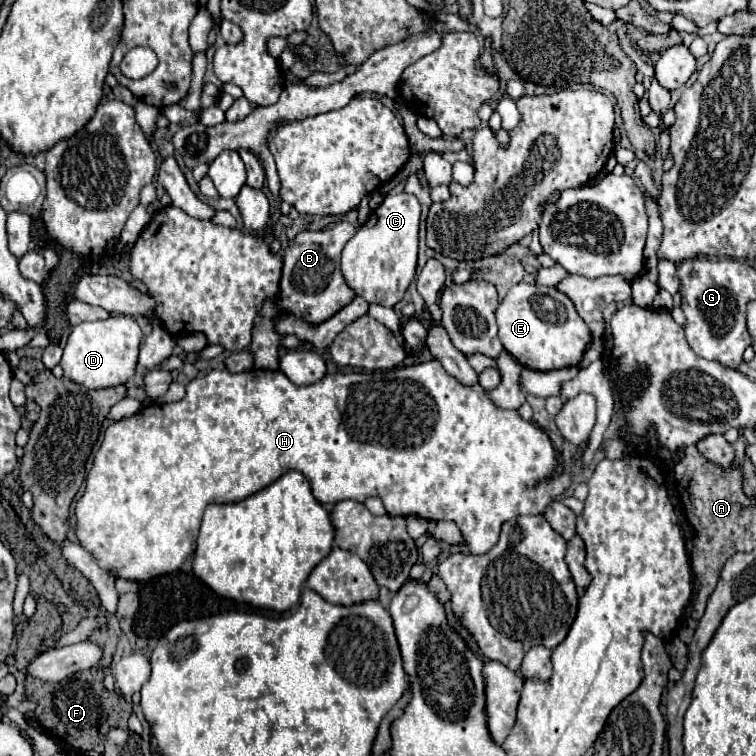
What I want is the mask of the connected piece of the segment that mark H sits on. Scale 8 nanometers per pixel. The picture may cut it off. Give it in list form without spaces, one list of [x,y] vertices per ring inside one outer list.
[[[432,359],[432,361],[426,361],[426,363],[418,363],[418,365],[412,365],[412,367],[398,367],[398,369],[390,369],[390,371],[362,371],[362,373],[334,373],[334,375],[326,375],[324,379],[320,379],[318,383],[314,385],[308,385],[308,387],[302,387],[302,385],[294,385],[282,371],[266,371],[266,369],[252,369],[252,371],[244,371],[244,373],[230,373],[230,371],[210,371],[208,375],[204,377],[198,377],[198,379],[192,379],[188,385],[186,385],[186,397],[178,403],[168,403],[168,405],[158,405],[158,403],[152,403],[150,407],[142,407],[136,415],[128,417],[128,419],[120,419],[120,421],[114,421],[108,425],[106,433],[104,433],[104,441],[94,457],[94,465],[88,473],[88,479],[86,479],[86,489],[84,489],[84,495],[80,497],[80,501],[76,503],[76,535],[80,539],[80,545],[90,551],[94,555],[94,559],[100,563],[102,569],[106,569],[110,575],[114,577],[124,577],[124,579],[132,579],[132,581],[148,581],[152,577],[158,577],[158,575],[164,575],[164,573],[172,573],[176,571],[182,561],[194,553],[196,549],[196,537],[198,537],[198,529],[200,529],[200,521],[202,521],[202,515],[204,515],[204,507],[208,503],[232,503],[232,501],[240,501],[240,499],[246,499],[248,495],[264,489],[266,485],[274,483],[280,475],[288,473],[288,471],[300,471],[308,481],[310,481],[310,487],[312,487],[312,495],[318,503],[322,505],[334,505],[338,501],[344,501],[344,499],[354,499],[354,501],[360,501],[364,503],[366,499],[370,497],[380,497],[388,515],[400,515],[400,517],[422,517],[426,521],[454,521],[460,529],[460,533],[464,535],[464,541],[468,545],[468,551],[472,555],[484,555],[488,553],[488,549],[492,549],[492,545],[496,545],[498,541],[498,535],[500,535],[500,527],[504,525],[504,521],[512,521],[520,515],[544,515],[544,511],[550,507],[550,503],[554,503],[558,497],[562,497],[566,493],[566,489],[570,487],[572,483],[572,475],[566,473],[566,471],[558,471],[558,457],[556,457],[556,449],[552,447],[548,435],[532,421],[524,421],[518,411],[506,411],[506,409],[500,409],[498,405],[492,403],[492,399],[486,395],[486,391],[476,383],[476,385],[460,385],[460,381],[456,381],[452,375],[446,373],[446,369],[440,365],[440,361]]]

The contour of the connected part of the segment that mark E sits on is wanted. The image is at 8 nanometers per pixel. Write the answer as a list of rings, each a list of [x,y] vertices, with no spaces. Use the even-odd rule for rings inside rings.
[[[528,283],[514,285],[496,309],[496,323],[504,349],[516,357],[522,367],[536,371],[576,367],[592,341],[590,329],[576,313],[574,303],[554,287]]]

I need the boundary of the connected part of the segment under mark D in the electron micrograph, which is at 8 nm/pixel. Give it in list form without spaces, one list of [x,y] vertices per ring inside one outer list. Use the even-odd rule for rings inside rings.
[[[110,315],[104,321],[80,323],[74,327],[64,347],[64,355],[60,361],[64,369],[64,377],[88,389],[124,385],[134,375],[138,363],[140,339],[142,339],[142,331],[130,315]]]

